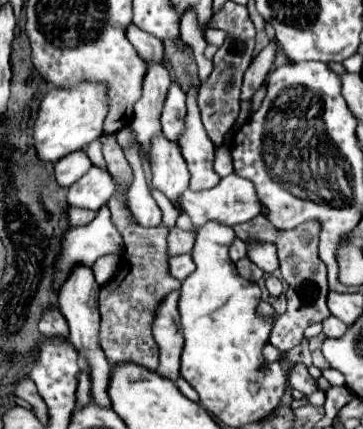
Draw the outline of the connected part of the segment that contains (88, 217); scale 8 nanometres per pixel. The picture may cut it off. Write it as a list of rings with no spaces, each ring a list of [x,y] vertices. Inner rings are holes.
[[[73,205],[67,207],[67,213],[69,213],[69,223],[71,223],[71,225],[87,225],[87,223],[91,223],[93,217],[97,215],[95,211],[79,209],[79,207],[73,207]]]

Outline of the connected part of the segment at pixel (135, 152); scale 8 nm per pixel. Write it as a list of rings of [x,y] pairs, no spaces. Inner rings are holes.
[[[135,143],[133,149],[125,153],[125,157],[135,171],[135,181],[127,191],[127,201],[129,201],[129,211],[133,215],[133,221],[141,227],[157,227],[161,223],[161,209],[149,193],[149,187],[141,169],[139,143]]]

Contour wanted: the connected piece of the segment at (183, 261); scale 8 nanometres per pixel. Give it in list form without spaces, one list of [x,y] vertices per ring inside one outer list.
[[[179,255],[179,257],[171,257],[169,259],[169,271],[171,271],[171,277],[183,281],[189,273],[195,271],[195,263],[191,259],[191,255]]]

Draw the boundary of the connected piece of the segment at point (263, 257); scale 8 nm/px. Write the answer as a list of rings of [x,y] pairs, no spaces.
[[[251,243],[251,247],[247,247],[247,259],[263,269],[267,275],[275,273],[279,267],[277,247],[273,247],[271,243]]]

